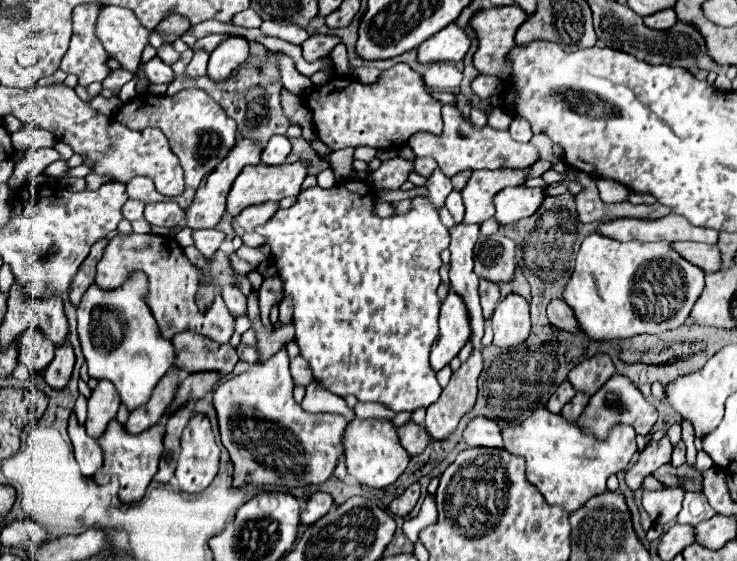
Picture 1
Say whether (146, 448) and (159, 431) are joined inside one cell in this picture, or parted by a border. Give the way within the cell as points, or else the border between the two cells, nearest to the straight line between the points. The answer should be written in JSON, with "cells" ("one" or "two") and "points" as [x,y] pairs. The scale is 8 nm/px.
{"cells":"one","points":[[156,441]]}

